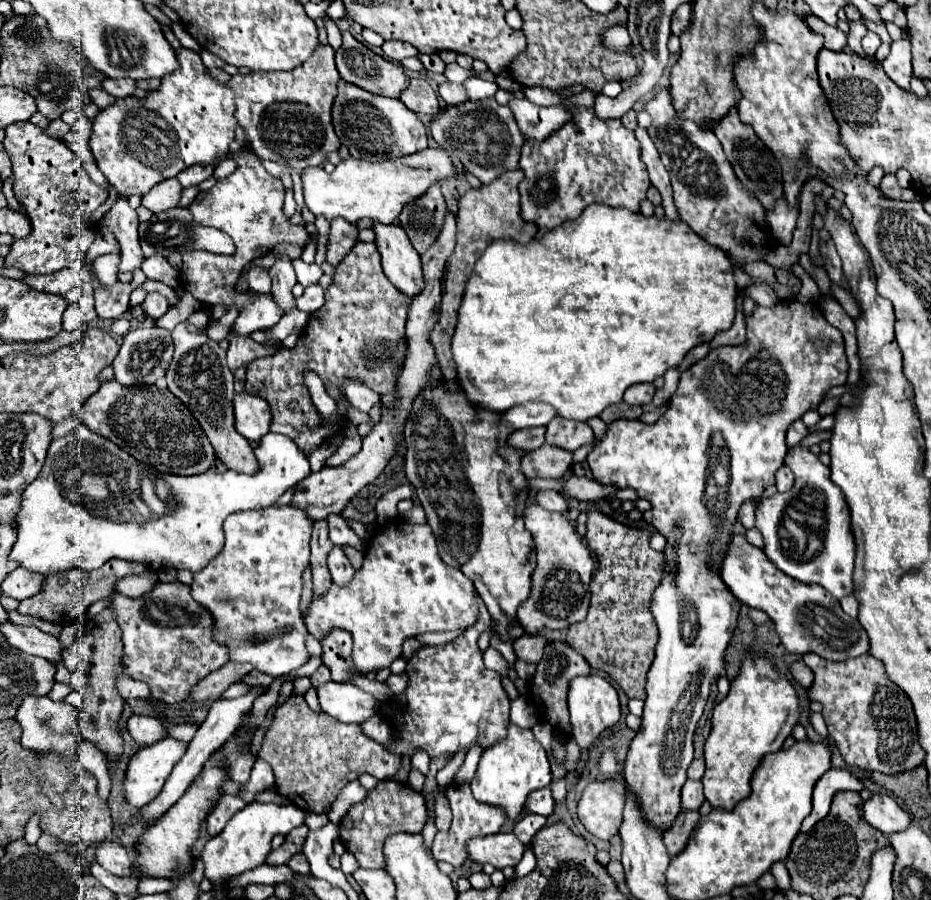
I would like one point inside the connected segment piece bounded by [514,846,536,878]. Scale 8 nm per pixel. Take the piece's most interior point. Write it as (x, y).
(528, 863)

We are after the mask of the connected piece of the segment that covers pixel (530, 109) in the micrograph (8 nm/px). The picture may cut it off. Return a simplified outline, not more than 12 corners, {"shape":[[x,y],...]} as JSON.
{"shape":[[512,98],[520,132],[544,140],[568,120],[564,106]]}

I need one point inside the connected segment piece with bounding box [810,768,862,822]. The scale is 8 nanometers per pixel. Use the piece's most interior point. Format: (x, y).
(833, 781)

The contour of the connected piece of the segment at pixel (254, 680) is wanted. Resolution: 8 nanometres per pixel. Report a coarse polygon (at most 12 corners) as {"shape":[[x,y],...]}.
{"shape":[[252,670],[242,678],[246,686],[270,686],[272,676]]}

